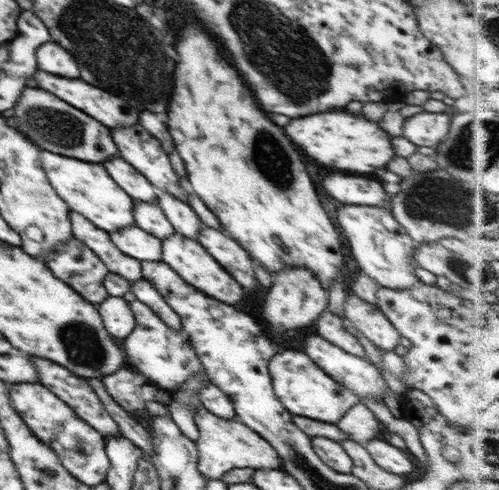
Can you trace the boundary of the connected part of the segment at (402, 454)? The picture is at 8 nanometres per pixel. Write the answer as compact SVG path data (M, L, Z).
M374 439L363 448L370 453L380 468L391 474L408 474L414 468L406 450L400 450L386 441Z

